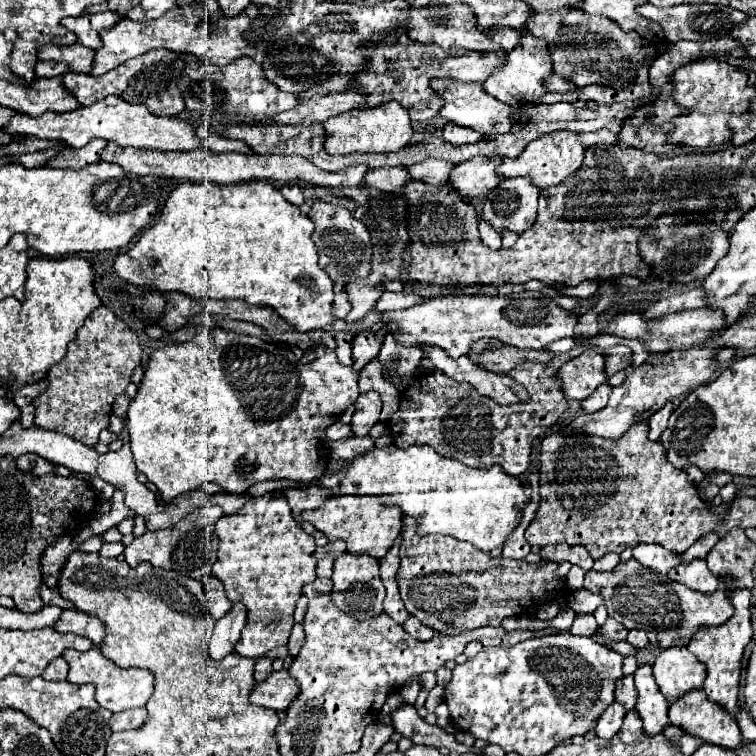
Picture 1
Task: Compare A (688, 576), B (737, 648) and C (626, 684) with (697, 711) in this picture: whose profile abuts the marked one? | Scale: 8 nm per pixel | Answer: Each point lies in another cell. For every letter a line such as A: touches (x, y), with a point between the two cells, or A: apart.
A: apart
B: touches (717, 703)
C: apart

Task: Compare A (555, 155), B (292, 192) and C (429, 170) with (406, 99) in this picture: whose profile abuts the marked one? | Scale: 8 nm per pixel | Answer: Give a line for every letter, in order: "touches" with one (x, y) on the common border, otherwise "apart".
A: apart
B: apart
C: apart

